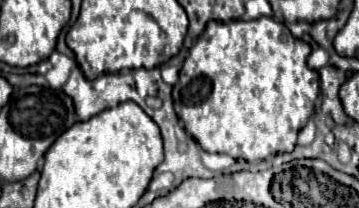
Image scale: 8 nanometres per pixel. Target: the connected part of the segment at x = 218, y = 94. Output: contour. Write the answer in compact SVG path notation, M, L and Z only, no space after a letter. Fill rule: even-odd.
M259 17L245 21L242 19L233 19L229 22L209 21L203 35L197 39L197 43L191 47L181 71L179 71L179 81L173 87L173 101L175 101L175 111L179 113L179 117L183 119L185 129L193 135L193 139L197 139L197 143L209 151L209 153L225 153L231 155L235 159L243 157L245 161L253 163L253 161L261 161L271 153L281 153L281 151L293 151L295 141L297 141L297 133L301 127L305 127L305 123L309 121L309 117L313 115L313 107L315 107L315 99L319 95L319 75L317 71L307 67L307 57L311 53L311 47L307 43L303 43L301 39L293 37L291 31L275 21L273 17Z

